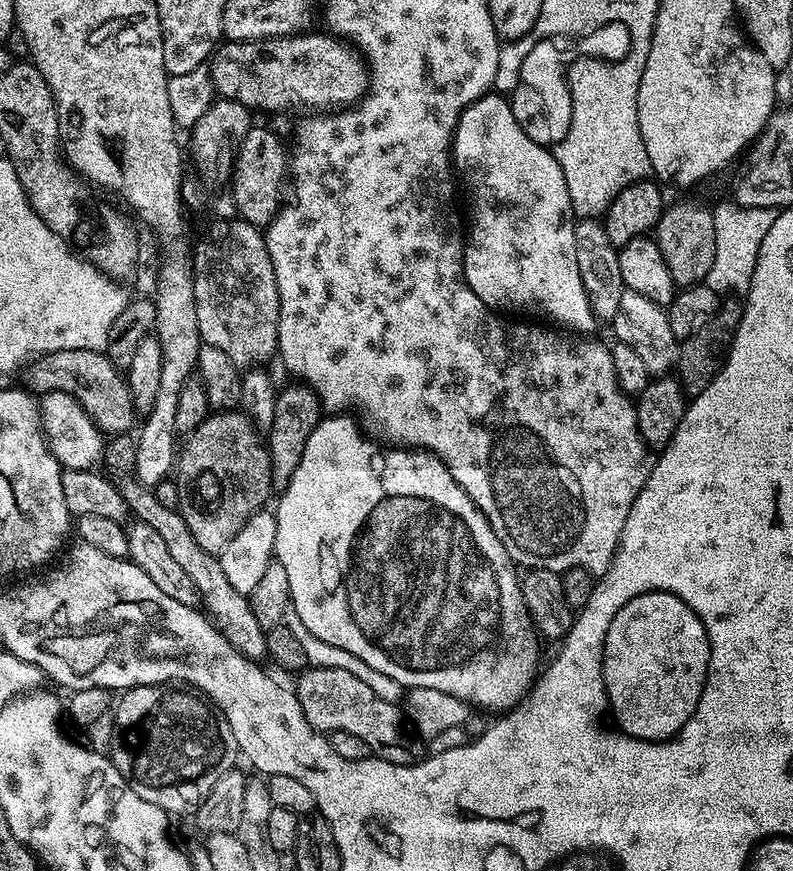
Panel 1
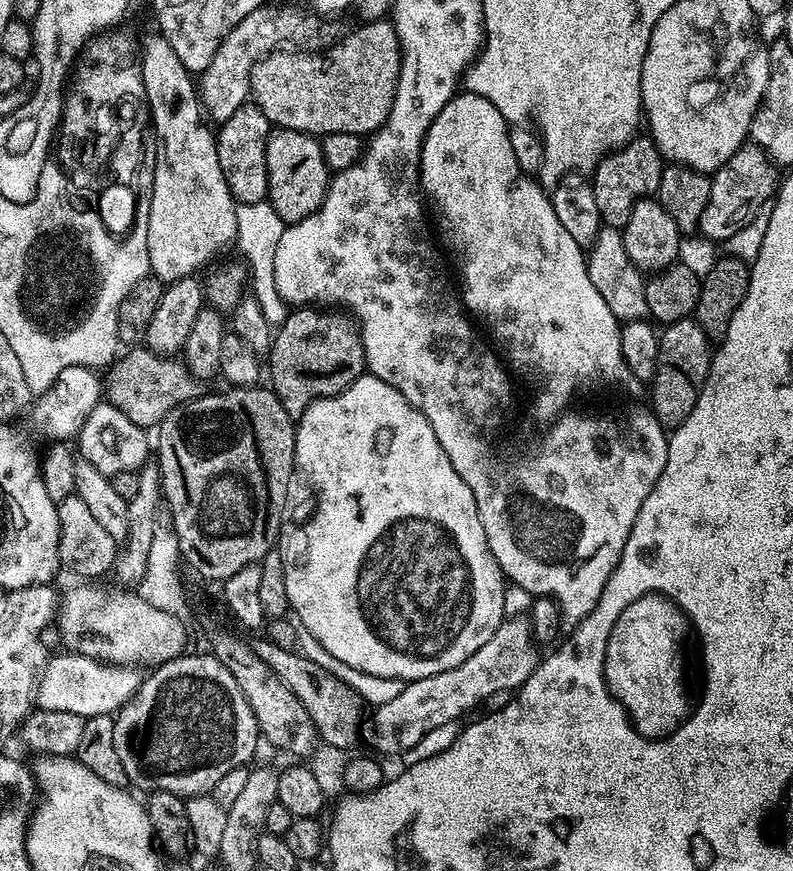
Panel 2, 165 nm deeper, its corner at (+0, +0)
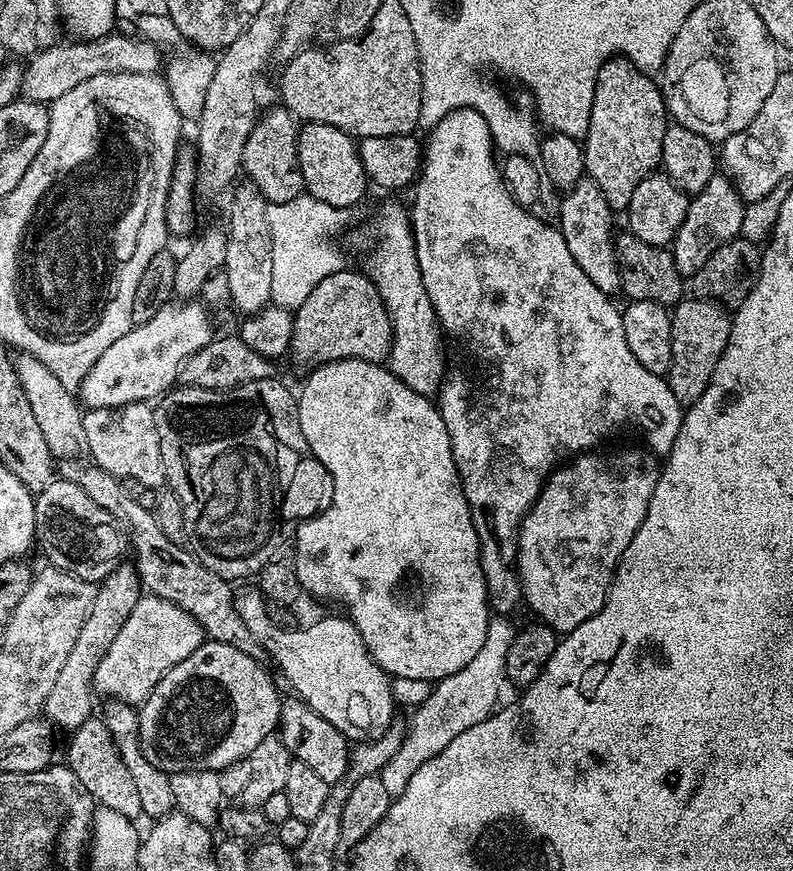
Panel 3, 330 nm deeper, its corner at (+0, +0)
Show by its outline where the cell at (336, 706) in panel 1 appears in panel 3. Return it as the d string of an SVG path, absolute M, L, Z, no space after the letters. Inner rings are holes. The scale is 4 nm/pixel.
M77 457L61 459L56 466L57 475L63 480L82 486L86 494L89 494L90 498L104 510L109 511L130 535L130 552L136 555L134 567L140 576L141 585L151 595L182 606L186 614L190 614L200 623L208 640L217 640L226 646L234 646L234 650L242 650L242 654L263 661L265 654L262 646L258 646L254 634L250 634L250 630L246 630L246 626L242 623L242 618L238 618L233 585L218 574L214 574L214 570L206 570L206 566L202 566L202 562L198 562L191 551L166 539L152 511L143 509L138 502L128 497L119 477L112 476L91 461L82 460L85 459Z

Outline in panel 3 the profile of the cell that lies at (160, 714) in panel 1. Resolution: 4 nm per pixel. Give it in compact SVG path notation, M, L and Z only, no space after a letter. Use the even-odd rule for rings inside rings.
M217 640L200 644L190 658L178 662L154 686L154 690L139 705L140 745L150 762L163 772L221 772L239 760L247 760L262 738L273 735L280 722L282 695L272 681L273 673L264 669L261 661L234 650Z

